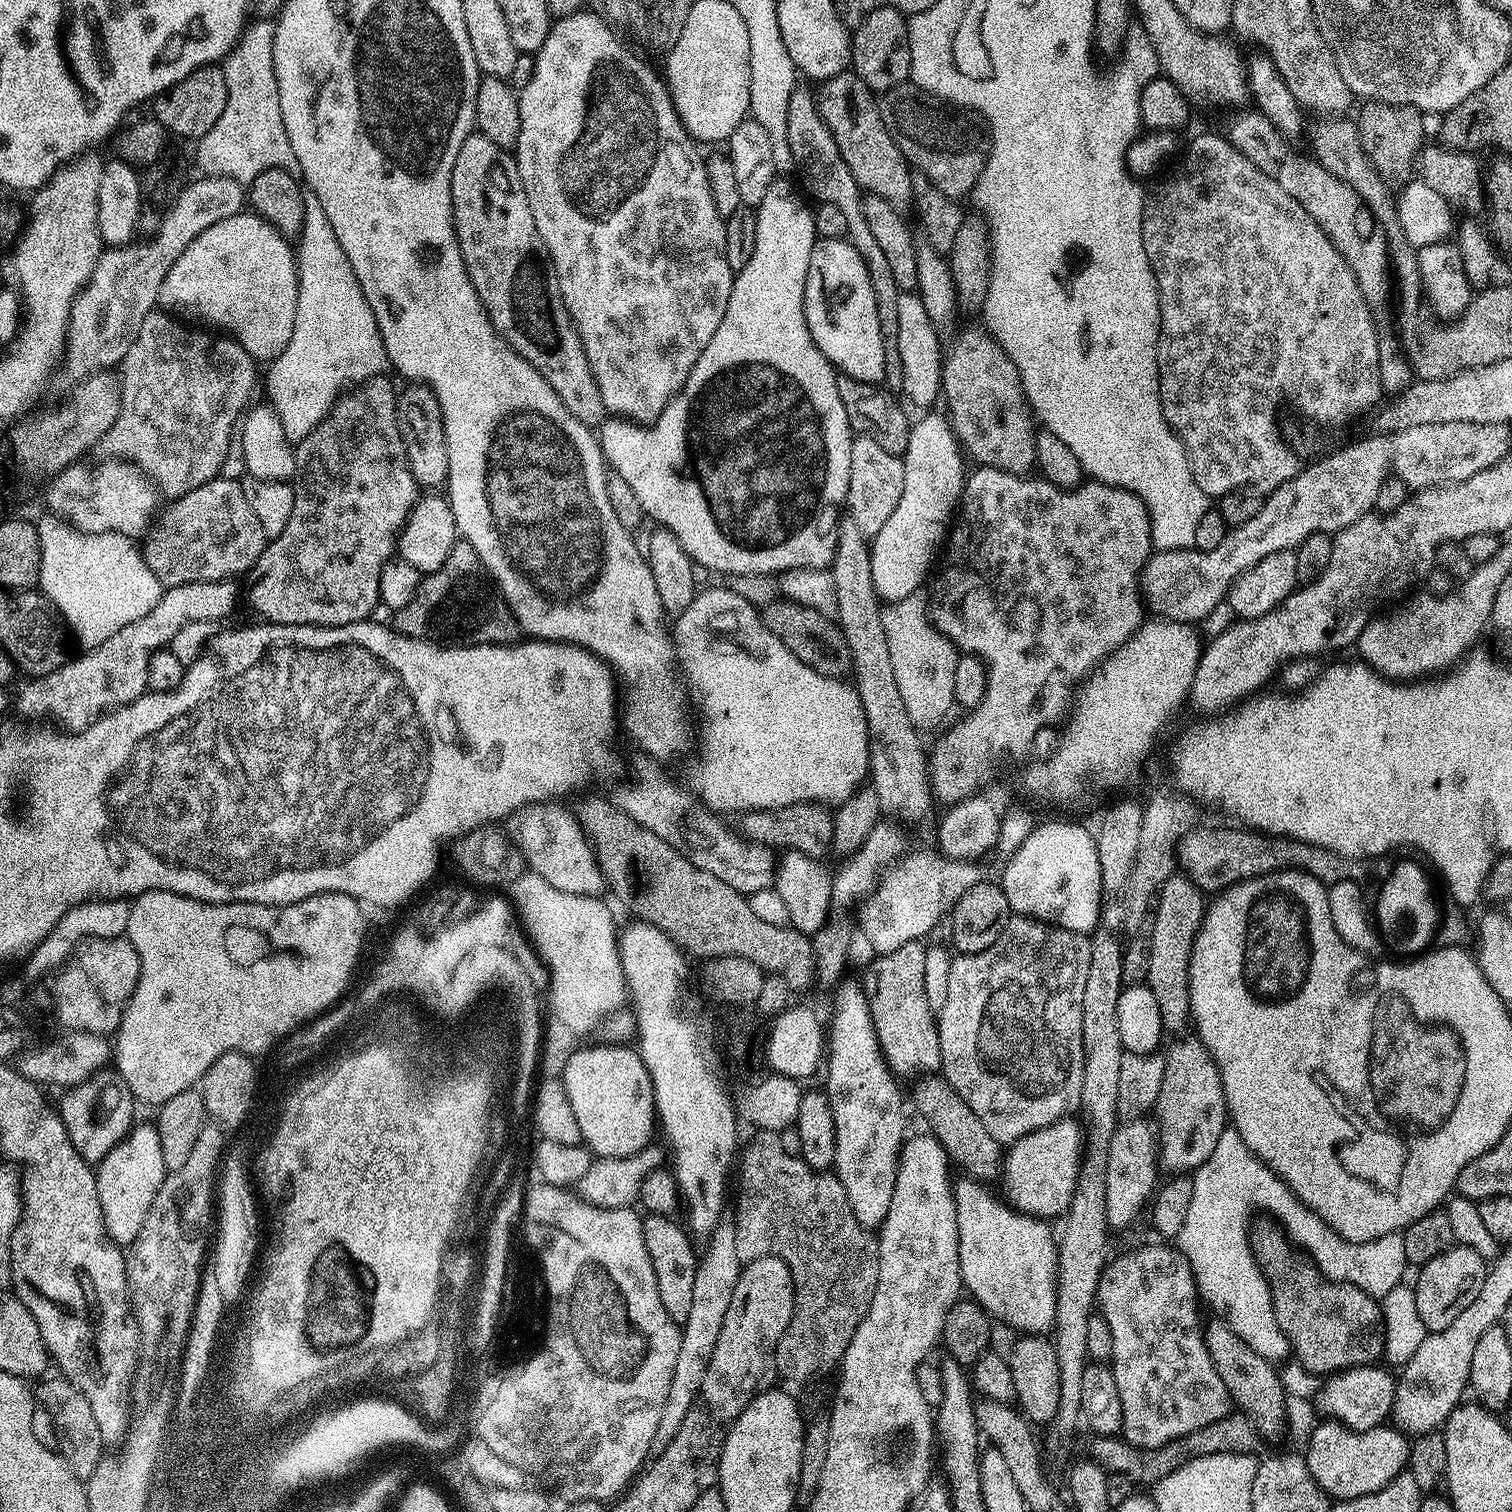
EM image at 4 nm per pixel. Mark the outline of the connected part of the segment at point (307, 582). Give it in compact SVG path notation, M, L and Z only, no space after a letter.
M381 374L379 376L371 376L370 379L364 380L361 384L349 387L347 391L341 395L336 404L328 411L328 416L322 421L318 422L318 426L314 426L314 430L310 430L310 434L306 434L306 438L302 438L300 444L295 445L294 451L296 454L296 474L291 481L292 489L294 490L294 510L290 510L290 522L286 522L286 530L282 530L282 534L278 534L278 538L268 540L265 549L262 550L261 556L251 569L246 573L246 579L248 579L248 604L257 612L261 621L269 624L317 624L318 626L346 626L347 624L353 624L359 620L367 620L373 615L372 611L378 608L380 604L380 575L382 570L388 564L388 561L393 559L394 553L397 551L397 536L404 528L404 524L408 521L408 515L412 508L415 507L417 501L422 496L422 489L419 484L416 483L414 474L410 470L408 465L408 455L404 449L404 443L402 442L402 434L398 430L398 418L396 417L396 398L398 395L397 389L392 389L392 384L387 380L387 375Z

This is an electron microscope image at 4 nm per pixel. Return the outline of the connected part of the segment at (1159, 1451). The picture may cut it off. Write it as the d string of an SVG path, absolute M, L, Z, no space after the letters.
M1229 1410L1225 1416L1218 1418L1218 1422L1209 1422L1199 1430L1190 1430L1190 1434L1182 1434L1182 1438L1174 1438L1174 1442L1166 1442L1157 1448L1139 1448L1120 1436L1093 1435L1091 1439L1087 1455L1097 1460L1109 1474L1114 1472L1126 1474L1136 1486L1144 1486L1140 1484L1155 1486L1162 1478L1166 1478L1166 1474L1174 1474L1174 1470L1186 1466L1186 1462L1194 1462L1194 1458L1210 1458L1210 1454L1252 1454L1257 1451L1255 1448L1262 1444L1262 1438L1256 1432L1256 1427L1252 1425L1250 1418L1239 1410Z

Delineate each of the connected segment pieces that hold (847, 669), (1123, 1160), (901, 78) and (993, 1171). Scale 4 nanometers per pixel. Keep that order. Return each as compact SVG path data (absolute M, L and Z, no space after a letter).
M777 598L765 605L762 615L770 634L777 636L782 646L786 646L790 654L806 662L806 666L818 670L818 674L844 678L852 672L852 651L848 648L846 638L835 619L823 616L810 606L785 598Z
M1144 1118L1125 1119L1110 1142L1110 1154L1106 1158L1106 1218L1112 1230L1130 1227L1153 1199L1158 1184L1158 1132L1146 1121Z
M879 8L855 25L852 32L852 63L856 75L877 94L905 83L912 75L908 22L905 13L896 8Z
M928 1074L915 1081L916 1089L912 1096L916 1099L916 1108L920 1111L920 1116L929 1124L931 1135L936 1137L936 1141L946 1150L949 1161L961 1168L961 1173L967 1174L971 1179L981 1182L988 1180L999 1181L1002 1176L1004 1166L1005 1149L982 1126L982 1118L966 1106L962 1094L950 1086L950 1082L945 1080L943 1075Z

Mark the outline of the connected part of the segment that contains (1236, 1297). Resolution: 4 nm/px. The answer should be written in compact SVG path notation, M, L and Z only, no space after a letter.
M1225 1127L1222 1138L1218 1138L1218 1146L1214 1146L1214 1154L1202 1162L1202 1166L1191 1173L1194 1186L1194 1198L1190 1198L1190 1211L1186 1213L1186 1222L1182 1230L1174 1238L1178 1245L1178 1251L1190 1262L1192 1273L1196 1276L1198 1292L1205 1301L1212 1303L1213 1313L1223 1314L1227 1324L1254 1350L1262 1354L1262 1358L1273 1362L1284 1362L1289 1359L1290 1349L1286 1334L1278 1326L1278 1318L1274 1316L1272 1305L1272 1288L1268 1284L1268 1277L1256 1262L1256 1255L1252 1253L1252 1241L1250 1239L1250 1224L1248 1219L1255 1208L1261 1208L1269 1212L1271 1219L1278 1222L1279 1227L1288 1233L1289 1240L1297 1249L1303 1250L1310 1257L1313 1264L1319 1268L1320 1273L1328 1280L1337 1280L1340 1284L1353 1284L1362 1289L1366 1294L1383 1298L1390 1294L1390 1290L1401 1287L1404 1276L1404 1268L1409 1267L1406 1258L1406 1242L1400 1232L1391 1232L1382 1238L1374 1238L1370 1242L1358 1242L1351 1244L1346 1238L1342 1238L1329 1224L1322 1222L1314 1210L1310 1210L1292 1191L1286 1186L1281 1176L1270 1171L1266 1165L1242 1142L1242 1138L1235 1128Z

